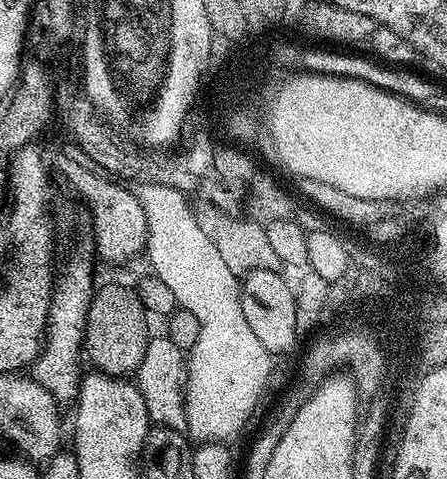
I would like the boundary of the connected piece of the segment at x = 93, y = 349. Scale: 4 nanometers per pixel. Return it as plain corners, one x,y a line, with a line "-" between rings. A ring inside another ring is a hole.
116,282
102,283
95,289
86,317
83,349
97,371
114,377
129,377
137,373
150,339
147,311
132,287

